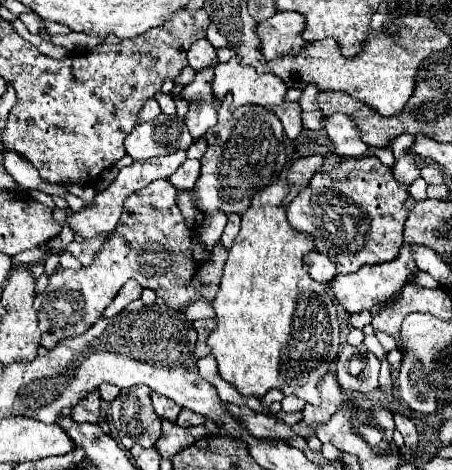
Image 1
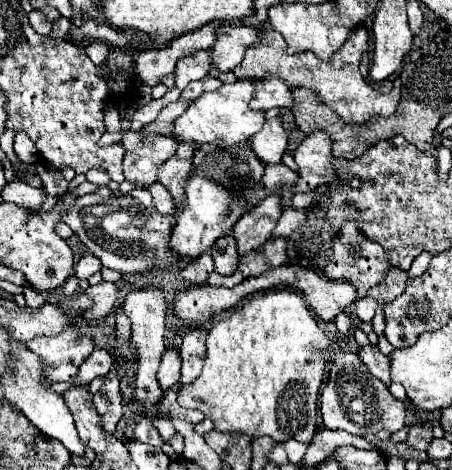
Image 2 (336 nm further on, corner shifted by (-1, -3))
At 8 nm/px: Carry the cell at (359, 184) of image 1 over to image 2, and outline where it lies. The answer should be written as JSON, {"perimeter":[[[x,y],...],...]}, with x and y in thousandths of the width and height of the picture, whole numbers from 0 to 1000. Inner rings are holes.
{"perimeter":[[[783,466],[765,470],[757,483],[757,491],[748,491],[735,509],[735,526],[730,526],[730,538],[726,538],[726,555],[721,564],[712,568],[712,585],[726,589],[726,594],[739,594],[739,598],[774,598],[792,611],[792,632],[805,632],[810,619],[832,606],[832,602],[845,602],[858,572],[863,572],[863,555],[854,547],[854,534],[836,521],[836,517],[823,517],[792,483],[792,474]]]}

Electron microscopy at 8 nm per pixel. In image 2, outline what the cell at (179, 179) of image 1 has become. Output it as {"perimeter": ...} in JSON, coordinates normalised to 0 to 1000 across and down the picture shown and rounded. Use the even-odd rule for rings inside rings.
{"perimeter":[[[336,389],[332,398],[327,398],[327,406],[336,411],[336,419],[341,419],[341,436],[345,436],[345,445],[354,449],[354,453],[381,453],[385,449],[385,432],[381,432],[381,415],[367,406],[367,398],[358,398],[354,389]]]}

